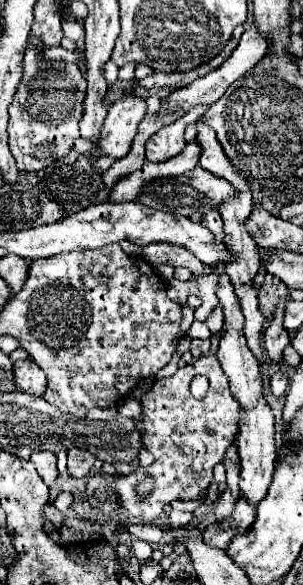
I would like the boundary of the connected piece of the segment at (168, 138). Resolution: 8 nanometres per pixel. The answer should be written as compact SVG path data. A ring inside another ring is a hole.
M195 107L195 111L189 111L175 123L165 125L155 135L151 135L151 139L147 139L147 153L145 153L147 161L155 161L155 163L167 161L175 157L179 151L183 151L185 147L183 135L185 135L187 125L195 123L203 113L205 113L205 107Z

